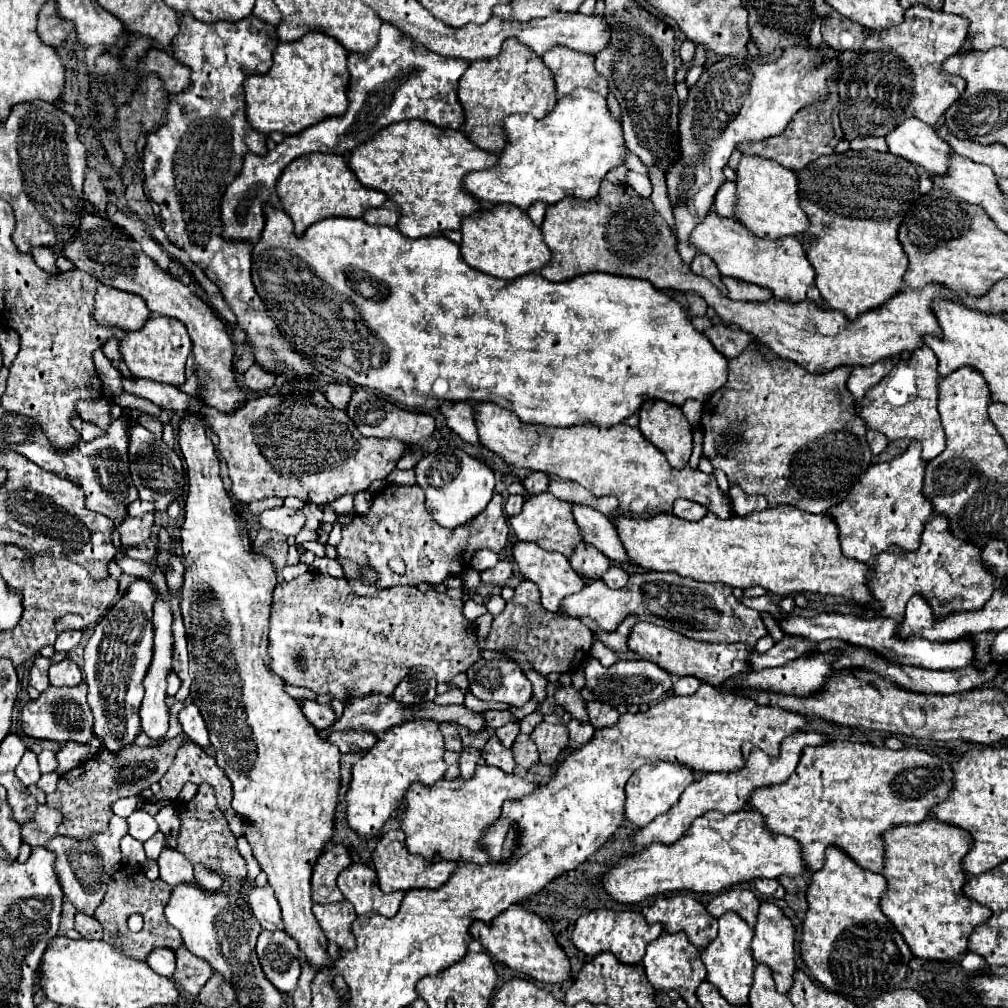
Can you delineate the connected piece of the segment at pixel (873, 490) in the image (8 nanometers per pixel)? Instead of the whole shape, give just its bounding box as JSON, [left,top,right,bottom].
[828,440,932,564]

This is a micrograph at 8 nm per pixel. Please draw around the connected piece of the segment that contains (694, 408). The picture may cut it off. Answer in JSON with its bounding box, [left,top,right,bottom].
[682,400,702,428]

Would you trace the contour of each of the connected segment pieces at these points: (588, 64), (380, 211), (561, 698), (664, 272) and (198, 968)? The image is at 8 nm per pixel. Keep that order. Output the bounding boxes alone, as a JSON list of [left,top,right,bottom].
[[542,46,608,96],[362,200,400,226],[554,686,588,720],[540,180,712,294],[172,946,214,996]]

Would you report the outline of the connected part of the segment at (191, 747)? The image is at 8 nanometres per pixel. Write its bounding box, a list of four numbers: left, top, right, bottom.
[142,738,242,836]

